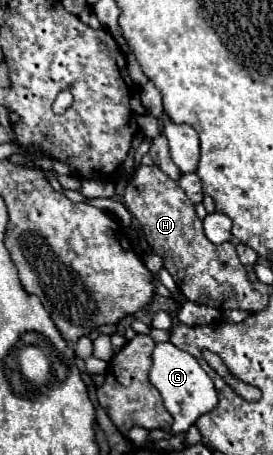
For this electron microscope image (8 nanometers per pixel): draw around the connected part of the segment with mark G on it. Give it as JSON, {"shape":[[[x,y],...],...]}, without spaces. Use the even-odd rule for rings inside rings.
{"shape":[[[170,341],[156,343],[156,347],[152,351],[152,361],[154,363],[150,369],[150,383],[160,391],[166,409],[174,417],[172,435],[180,433],[180,429],[188,431],[188,419],[190,419],[190,427],[192,427],[198,417],[210,413],[218,405],[218,393],[216,393],[212,379],[208,377],[208,373],[200,367],[200,363],[190,353],[174,347]],[[176,417],[182,417],[182,421],[178,421]]]}

